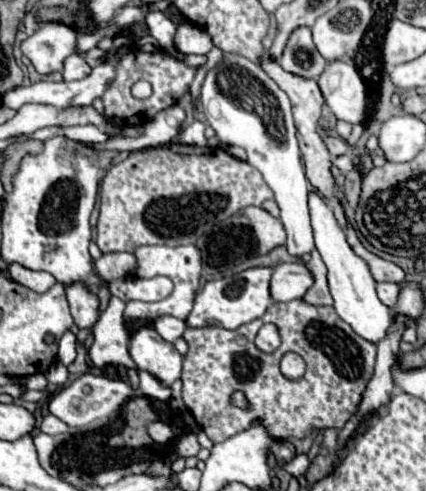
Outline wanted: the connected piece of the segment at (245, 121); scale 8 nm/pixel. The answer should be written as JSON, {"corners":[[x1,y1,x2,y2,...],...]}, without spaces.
{"corners":[[225,54,223,62,215,68,209,70,205,76,205,82,201,86,201,102,203,102,203,114,207,122,213,126,217,132,215,138,209,140,211,146,217,146,219,142,225,142,229,146,241,146,247,152,247,162,255,166,269,188,275,192,275,202,281,208,281,222,287,232,287,250,293,256,303,256,315,248,313,242,313,232,311,232,311,220,309,220,309,180,303,170,303,160,299,152,299,144,295,138,295,124,291,118,291,102,287,94,263,72,263,68,255,62,251,62,245,56,239,54]]}

